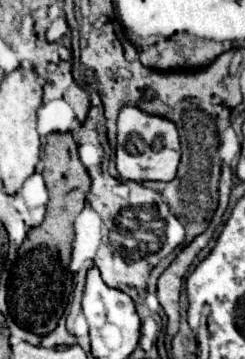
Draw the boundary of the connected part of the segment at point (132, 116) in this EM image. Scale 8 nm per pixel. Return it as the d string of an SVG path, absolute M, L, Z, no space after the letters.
M126 105L118 115L116 169L120 177L132 181L172 181L180 163L180 137L170 119L148 115L136 105Z

